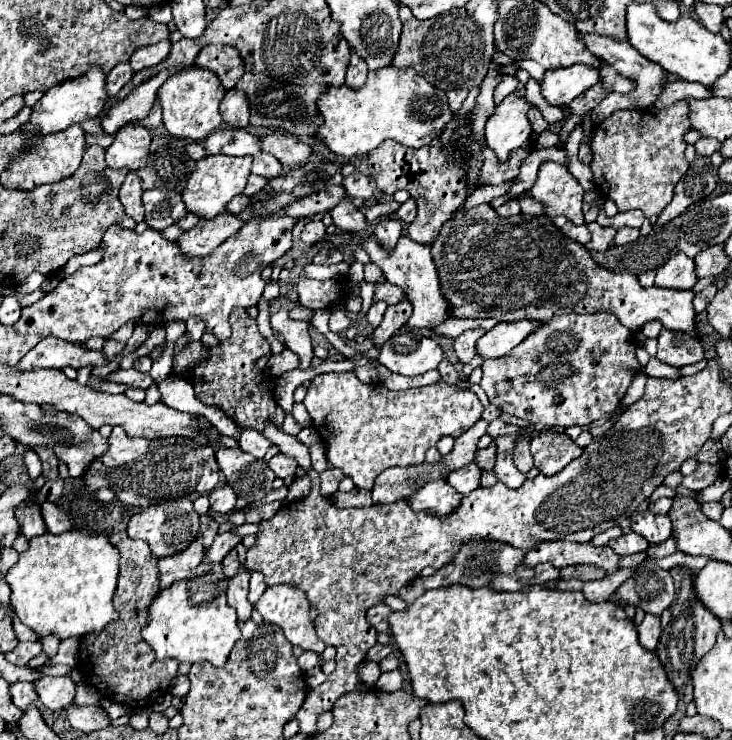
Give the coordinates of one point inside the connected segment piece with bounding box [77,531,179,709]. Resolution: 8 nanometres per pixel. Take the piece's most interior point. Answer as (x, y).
(118, 662)

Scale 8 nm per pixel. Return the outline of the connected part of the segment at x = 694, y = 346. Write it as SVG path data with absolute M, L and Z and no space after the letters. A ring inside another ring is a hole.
M663 329L661 335L657 337L657 341L659 341L657 359L663 363L669 363L673 367L693 365L705 357L703 343L697 337L691 337L689 333Z

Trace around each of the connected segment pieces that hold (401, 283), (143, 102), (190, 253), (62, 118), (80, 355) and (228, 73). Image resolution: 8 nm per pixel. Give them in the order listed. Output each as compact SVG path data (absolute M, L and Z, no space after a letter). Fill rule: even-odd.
M371 235L361 241L361 247L369 253L371 263L381 267L381 271L385 273L389 283L405 289L405 293L413 305L413 315L409 317L407 327L435 327L449 317L445 313L447 303L445 303L445 297L441 295L441 289L439 289L439 277L437 277L437 269L435 269L429 245L415 243L403 235L399 239L399 245L395 245L395 249L391 253L387 253L387 249L383 249L383 245L379 245L379 241L375 241L375 237Z
M177 65L173 69L165 69L161 73L157 73L155 77L151 77L149 81L137 85L125 99L119 99L117 103L111 105L109 113L105 117L101 117L101 129L103 133L97 135L87 135L87 147L91 145L101 145L101 147L109 147L113 143L113 135L119 131L119 127L131 123L131 121L141 121L149 115L153 101L155 101L155 93L157 89L175 73L183 71L183 65Z
M223 213L215 219L199 219L199 223L185 231L175 243L185 257L205 257L231 235L235 235L241 225L243 221L231 213Z
M91 67L91 71L83 73L83 77L67 79L65 83L55 85L51 91L45 91L41 101L33 107L31 123L39 125L41 135L47 135L47 133L63 131L73 123L81 123L87 117L97 117L103 111L105 103L111 99L105 85L107 85L107 73L101 71L99 67Z
M45 337L19 361L17 367L31 371L31 369L41 369L41 367L55 367L55 369L73 367L73 369L79 369L79 367L85 367L85 365L103 367L103 365L109 365L109 361L105 359L105 355L101 351L87 351L81 345L73 345L69 341Z
M229 45L203 47L195 59L195 65L213 71L225 89L233 89L239 77L243 77L245 73L245 65L243 59L239 57L239 51Z

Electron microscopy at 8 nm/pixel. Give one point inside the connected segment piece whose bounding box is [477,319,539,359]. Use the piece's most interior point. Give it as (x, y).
(500, 340)

